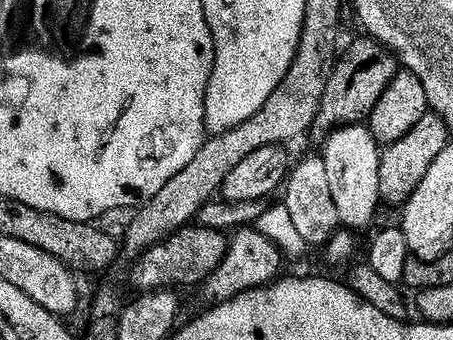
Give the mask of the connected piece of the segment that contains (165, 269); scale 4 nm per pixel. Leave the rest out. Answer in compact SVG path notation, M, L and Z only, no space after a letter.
M195 224L184 226L140 255L133 268L133 286L137 292L167 290L177 286L200 287L216 272L228 251L229 238L222 231L199 228Z

